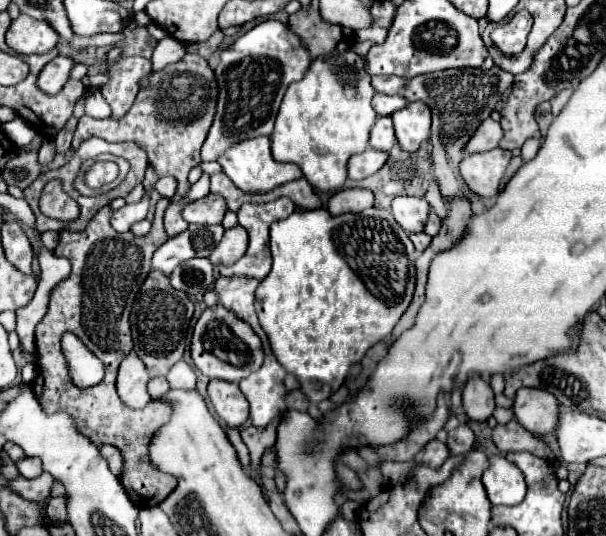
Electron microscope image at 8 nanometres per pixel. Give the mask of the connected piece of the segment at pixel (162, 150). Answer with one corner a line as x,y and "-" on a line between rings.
185,54
177,64
171,64
167,70
151,76
149,88
137,94
135,104
123,118
79,120
71,150
77,152
81,142
91,136
99,136
107,142
137,142
147,150
149,164
155,168
157,176
171,174
177,178
177,194
171,198
171,202
177,204
191,188
187,180
189,170
201,162
201,146
215,114
215,94
217,86
207,60
199,54

